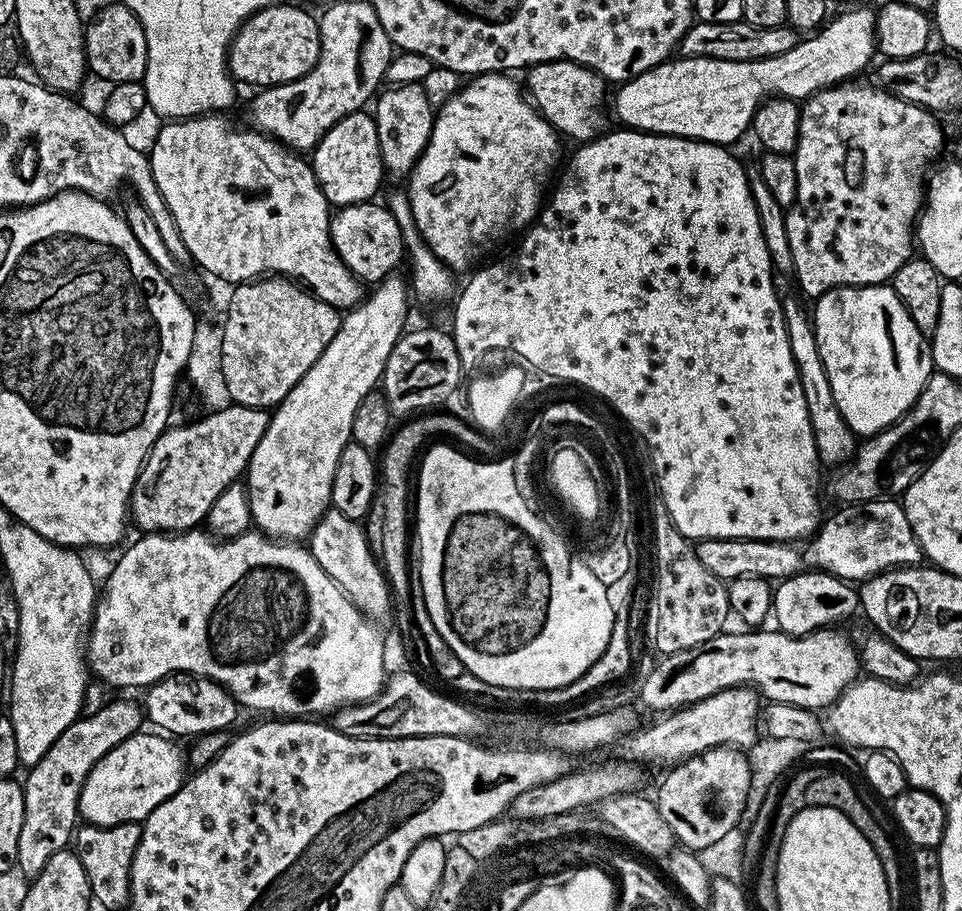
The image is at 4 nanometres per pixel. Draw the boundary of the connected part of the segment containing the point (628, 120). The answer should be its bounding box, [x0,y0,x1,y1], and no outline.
[610,8,877,146]

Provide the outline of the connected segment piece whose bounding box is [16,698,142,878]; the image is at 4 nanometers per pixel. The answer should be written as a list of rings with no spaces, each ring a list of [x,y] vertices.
[[[113,699],[106,710],[98,714],[81,715],[46,750],[38,763],[27,769],[28,777],[23,777],[24,817],[22,834],[18,834],[18,858],[16,867],[21,868],[25,877],[36,876],[54,858],[54,854],[65,851],[73,843],[78,827],[80,811],[80,791],[94,766],[103,756],[110,754],[114,746],[126,742],[142,728],[142,708],[132,700]]]

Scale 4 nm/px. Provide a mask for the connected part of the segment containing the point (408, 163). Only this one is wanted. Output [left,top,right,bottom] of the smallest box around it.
[374,83,434,177]

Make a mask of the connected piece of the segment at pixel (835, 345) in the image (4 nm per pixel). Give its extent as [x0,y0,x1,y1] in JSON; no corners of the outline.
[814,284,934,438]

